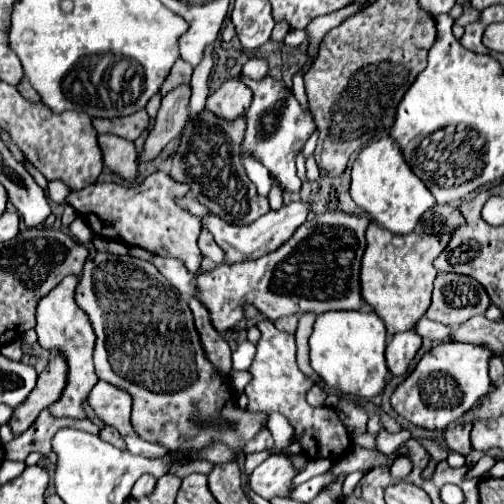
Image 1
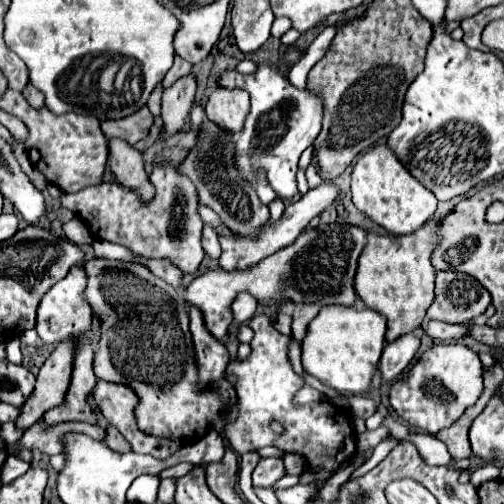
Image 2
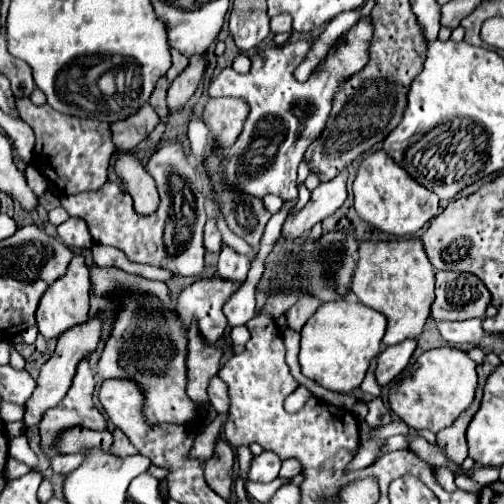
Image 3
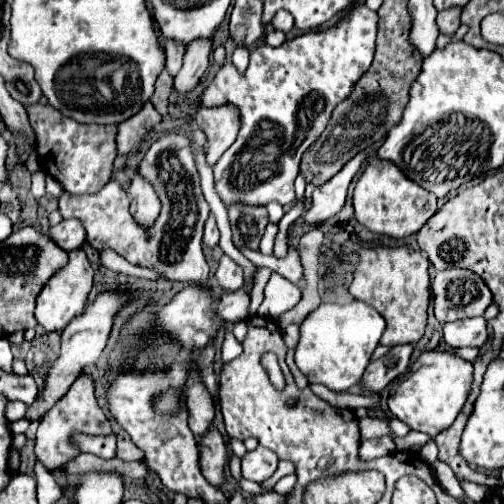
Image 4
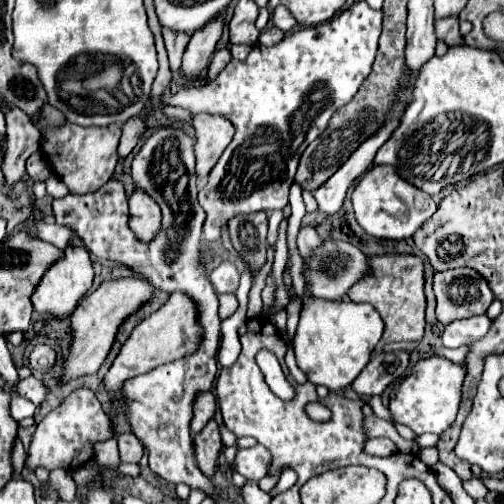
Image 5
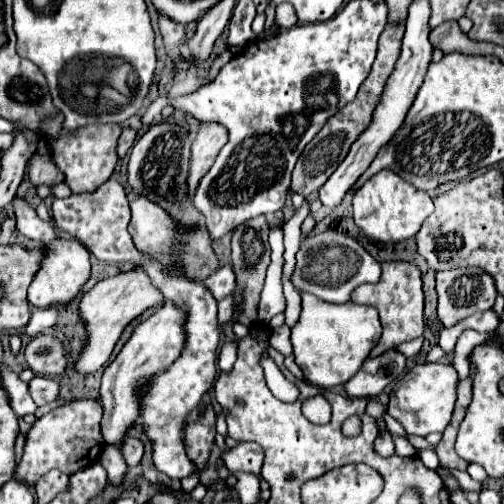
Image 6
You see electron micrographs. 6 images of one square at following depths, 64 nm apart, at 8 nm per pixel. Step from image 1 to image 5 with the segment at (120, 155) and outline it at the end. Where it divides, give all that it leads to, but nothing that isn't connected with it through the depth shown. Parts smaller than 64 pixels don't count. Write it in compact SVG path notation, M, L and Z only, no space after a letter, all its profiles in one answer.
M136 190L130 196L130 228L140 242L150 244L162 228L162 212L158 204L146 194Z

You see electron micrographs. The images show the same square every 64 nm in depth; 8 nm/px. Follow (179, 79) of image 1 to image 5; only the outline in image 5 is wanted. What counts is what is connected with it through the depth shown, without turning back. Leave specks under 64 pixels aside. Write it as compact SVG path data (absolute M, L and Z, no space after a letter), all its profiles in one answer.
M162 28L162 36L164 36L164 44L168 50L168 60L170 60L170 68L178 70L182 64L182 54L186 50L186 44L190 40L188 34L184 32L176 32L172 28Z

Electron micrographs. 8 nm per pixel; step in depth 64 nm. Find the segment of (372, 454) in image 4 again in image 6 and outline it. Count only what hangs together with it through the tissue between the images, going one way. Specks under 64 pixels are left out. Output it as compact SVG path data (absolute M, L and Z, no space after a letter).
M388 431L380 433L374 442L374 448L382 456L394 454L394 443Z

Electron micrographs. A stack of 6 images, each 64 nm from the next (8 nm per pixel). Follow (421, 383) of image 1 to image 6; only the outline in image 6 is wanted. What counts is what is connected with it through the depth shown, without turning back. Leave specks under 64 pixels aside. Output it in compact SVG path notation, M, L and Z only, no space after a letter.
M416 364L402 380L398 390L390 396L388 414L396 418L408 434L428 436L430 432L444 432L452 418L456 402L456 370L448 364Z

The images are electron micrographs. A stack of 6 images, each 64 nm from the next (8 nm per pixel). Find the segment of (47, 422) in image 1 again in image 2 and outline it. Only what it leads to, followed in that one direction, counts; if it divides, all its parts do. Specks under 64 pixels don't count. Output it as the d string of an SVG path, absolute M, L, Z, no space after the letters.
M42 420L36 422L32 428L28 428L20 440L30 450L38 448L40 452L46 452L46 454L62 454L64 446L62 446L60 440L66 434L86 434L86 436L92 436L94 440L106 442L106 430L100 428L100 426L84 424L84 422L68 422L68 424L46 426Z

